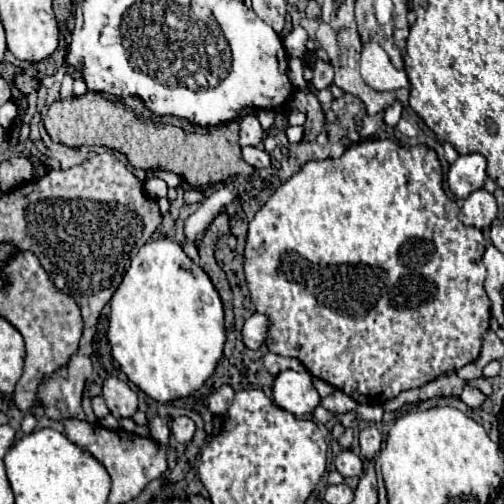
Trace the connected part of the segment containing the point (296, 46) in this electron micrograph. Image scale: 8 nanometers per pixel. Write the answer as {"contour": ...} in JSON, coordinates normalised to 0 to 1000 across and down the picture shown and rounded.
{"contour":[[[585,52],[577,60],[577,67],[565,71],[565,79],[562,79],[562,91],[565,91],[569,107],[589,111],[589,115],[597,115],[609,103],[605,87],[609,87],[609,63],[597,52]]]}

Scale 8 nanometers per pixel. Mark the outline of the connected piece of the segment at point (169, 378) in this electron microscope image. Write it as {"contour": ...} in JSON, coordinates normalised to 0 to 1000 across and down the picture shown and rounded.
{"contour":[[[335,472],[300,476],[280,488],[272,508],[260,516],[244,560],[220,591],[212,671],[224,690],[220,702],[236,718],[240,734],[292,786],[312,798],[367,790],[407,762],[442,706],[446,647],[438,591],[415,560],[415,548],[391,524],[383,524],[351,480]]]}

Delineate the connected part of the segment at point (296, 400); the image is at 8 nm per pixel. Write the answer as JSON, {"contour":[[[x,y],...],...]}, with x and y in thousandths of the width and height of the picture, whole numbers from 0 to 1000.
{"contour":[[[565,734],[546,750],[542,798],[554,810],[597,829],[617,821],[621,810],[633,802],[633,794],[637,786],[629,782],[613,738]]]}

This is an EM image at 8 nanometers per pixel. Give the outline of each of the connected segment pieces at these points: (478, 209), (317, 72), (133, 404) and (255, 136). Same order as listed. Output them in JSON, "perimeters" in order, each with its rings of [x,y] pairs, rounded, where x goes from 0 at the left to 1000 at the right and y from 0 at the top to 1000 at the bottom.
{"perimeters":[[[[962,373],[935,381],[915,409],[911,433],[923,448],[938,448],[938,452],[970,452],[974,440],[986,433],[986,401],[982,389],[970,385]]],[[[629,119],[625,123],[625,135],[621,135],[621,167],[629,179],[639,179],[657,171],[661,163],[661,131],[657,123],[641,123],[641,119]]],[[[216,746],[204,758],[204,790],[228,829],[260,829],[272,813],[272,782],[232,746]]],[[[490,226],[490,230],[478,238],[474,270],[478,270],[478,290],[510,290],[510,286],[518,286],[518,278],[522,278],[522,258],[518,258],[518,250],[514,250],[514,242],[510,242],[510,230]]]]}

